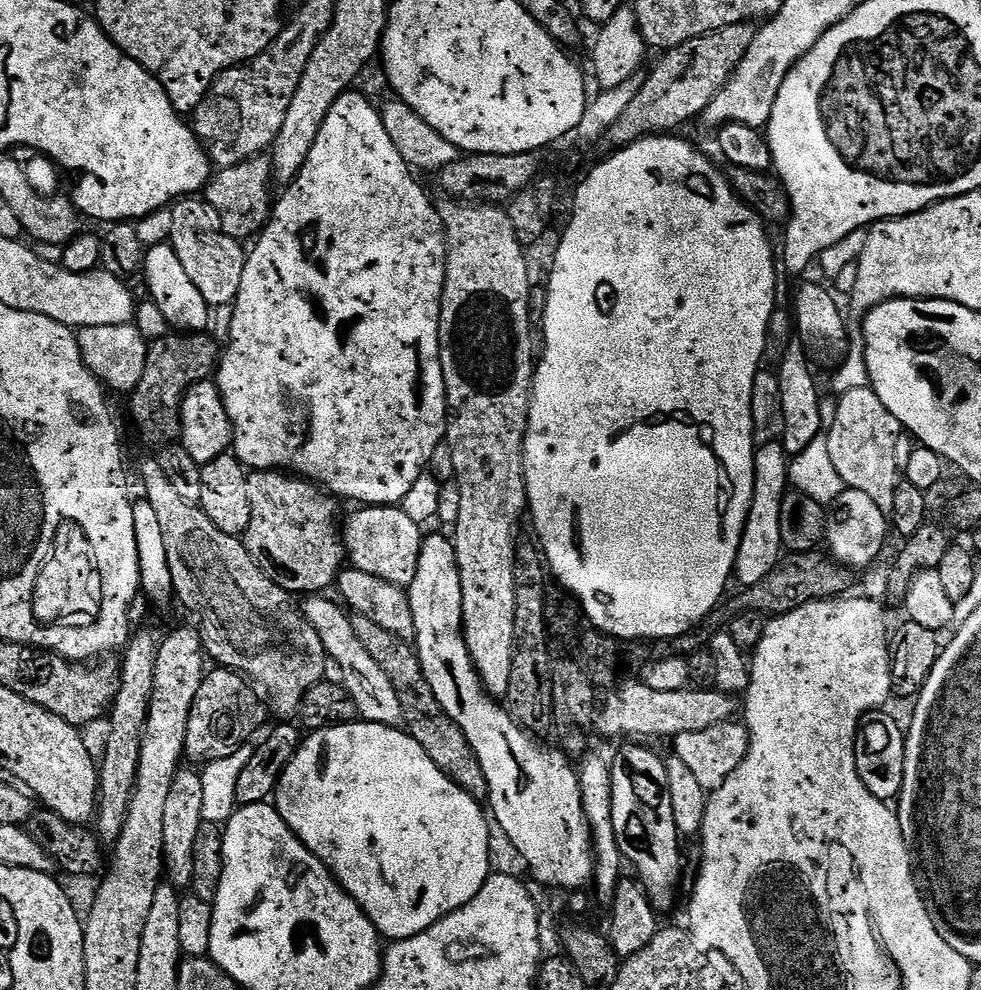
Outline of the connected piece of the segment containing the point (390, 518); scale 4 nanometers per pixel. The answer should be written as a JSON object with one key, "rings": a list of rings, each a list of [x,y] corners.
{"rings":[[[360,506],[352,517],[345,519],[342,524],[344,538],[344,551],[349,565],[366,574],[374,574],[374,578],[382,578],[391,584],[397,584],[402,589],[407,589],[410,582],[414,582],[414,574],[418,570],[418,554],[424,541],[416,520],[400,506]]]}

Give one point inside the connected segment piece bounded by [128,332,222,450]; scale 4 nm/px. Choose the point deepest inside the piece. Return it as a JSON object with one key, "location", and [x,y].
{"location":[174,363]}

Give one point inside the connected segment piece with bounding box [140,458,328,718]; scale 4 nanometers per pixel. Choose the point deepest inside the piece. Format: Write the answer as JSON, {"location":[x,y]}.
{"location":[249,624]}

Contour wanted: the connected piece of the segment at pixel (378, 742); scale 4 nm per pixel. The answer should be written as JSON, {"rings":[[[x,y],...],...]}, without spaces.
{"rings":[[[365,722],[334,724],[308,735],[303,737],[299,750],[286,766],[284,773],[280,775],[280,785],[276,787],[274,793],[274,806],[279,810],[286,826],[290,826],[292,833],[331,870],[337,882],[350,894],[350,898],[354,898],[354,902],[358,902],[358,906],[362,906],[366,918],[370,918],[370,922],[374,922],[374,926],[385,941],[395,942],[422,934],[422,930],[434,926],[434,922],[438,922],[449,916],[454,910],[466,906],[466,902],[470,902],[470,898],[474,898],[474,894],[478,894],[478,890],[482,890],[482,886],[488,881],[490,875],[488,863],[492,860],[492,840],[488,837],[489,817],[486,815],[481,801],[466,794],[466,790],[462,790],[462,786],[455,784],[446,774],[442,774],[442,770],[438,770],[438,766],[434,766],[434,762],[430,762],[430,754],[426,754],[426,750],[422,750],[422,746],[418,746],[418,742],[413,736],[409,736],[407,731],[401,730],[399,727]]]}

